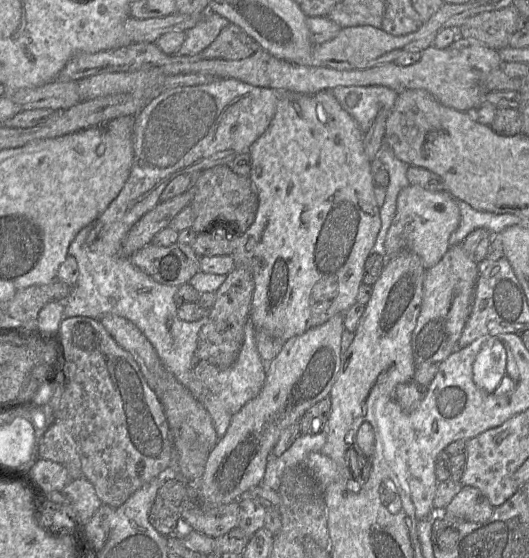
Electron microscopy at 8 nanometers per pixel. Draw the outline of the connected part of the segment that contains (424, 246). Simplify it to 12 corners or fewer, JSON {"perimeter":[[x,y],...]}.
{"perimeter":[[408,185],[397,197],[386,259],[417,255],[425,269],[460,223],[446,191]]}

